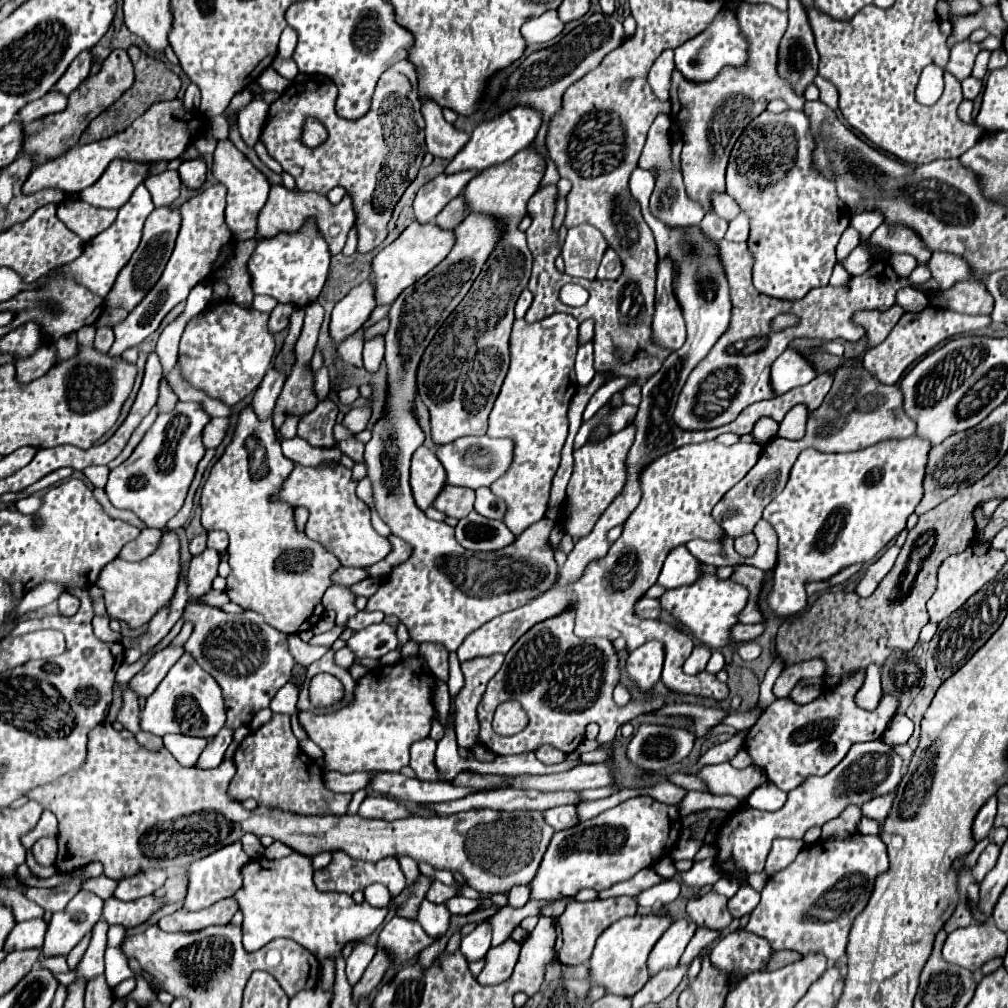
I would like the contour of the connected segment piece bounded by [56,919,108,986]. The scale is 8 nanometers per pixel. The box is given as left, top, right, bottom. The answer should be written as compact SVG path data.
M100 919L94 929L92 929L92 941L84 953L84 957L80 959L80 963L76 965L76 969L72 969L70 973L62 973L56 975L57 981L68 986L76 979L86 979L90 981L92 977L98 977L104 973L104 949L106 949L106 931L108 931L108 923L104 919Z

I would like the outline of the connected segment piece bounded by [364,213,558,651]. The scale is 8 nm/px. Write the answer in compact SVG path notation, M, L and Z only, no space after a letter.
M470 213L456 229L454 229L454 247L448 253L448 257L434 267L430 273L426 273L422 279L418 279L414 285L406 287L398 299L394 301L394 307L390 307L390 327L386 331L386 367L388 367L388 391L386 391L386 407L384 415L380 417L378 425L372 429L372 439L366 443L364 451L364 463L368 467L368 477L372 481L372 493L374 503L380 519L390 527L392 535L402 537L410 547L410 557L392 567L390 575L386 575L378 587L378 591L368 599L368 605L364 611L382 611L384 615L396 615L408 629L412 641L416 643L440 643L448 651L456 651L464 637L484 625L486 621L512 611L516 607L526 605L530 599L542 595L548 591L558 575L558 565L554 561L552 549L548 549L548 535L554 527L554 521L544 517L540 523L534 523L528 527L516 541L500 551L486 551L476 553L468 551L458 545L454 537L454 529L446 525L444 521L432 521L424 515L422 509L416 507L410 487L410 459L414 451L424 443L424 431L418 423L418 417L414 413L414 401L416 401L416 369L420 365L420 357L440 325L446 321L446 317L456 309L456 305L464 299L468 289L472 287L474 279L478 277L484 261L490 255L490 217L480 213Z

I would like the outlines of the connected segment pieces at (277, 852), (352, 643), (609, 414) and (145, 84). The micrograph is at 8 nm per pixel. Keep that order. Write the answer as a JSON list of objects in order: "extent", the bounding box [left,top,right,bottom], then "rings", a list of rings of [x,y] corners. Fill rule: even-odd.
[{"extent":[264,841,292,859],"rings":[[[276,841],[276,843],[272,843],[272,845],[266,849],[264,857],[268,857],[268,859],[280,859],[280,857],[286,857],[286,855],[290,855],[290,853],[292,853],[292,847]]]},{"extent":[346,623,398,661],"rings":[[[386,623],[370,625],[362,631],[356,631],[346,641],[346,647],[354,653],[356,659],[376,659],[378,661],[386,653],[390,653],[398,647],[396,629],[386,625]]]},{"extent":[574,405,636,449],"rings":[[[604,405],[592,419],[584,421],[578,435],[575,436],[574,449],[579,449],[590,439],[590,435],[594,433],[594,429],[598,429],[600,425],[608,427],[608,431],[620,431],[624,429],[624,425],[632,423],[636,415],[636,407],[632,405]]]},{"extent":[78,47,180,145],"rings":[[[130,47],[128,55],[134,63],[134,71],[136,71],[136,79],[134,85],[114,103],[110,105],[104,113],[100,113],[96,119],[90,121],[90,125],[86,127],[86,131],[80,135],[78,145],[86,145],[86,143],[94,143],[106,137],[112,137],[120,131],[124,131],[136,117],[140,117],[148,105],[152,105],[154,101],[168,101],[168,99],[176,99],[176,93],[180,91],[180,79],[178,75],[174,75],[162,61],[148,57],[146,53],[142,53],[138,47]]]}]

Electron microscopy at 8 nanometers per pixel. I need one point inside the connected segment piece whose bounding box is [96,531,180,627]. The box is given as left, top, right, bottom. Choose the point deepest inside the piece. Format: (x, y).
(134, 591)

